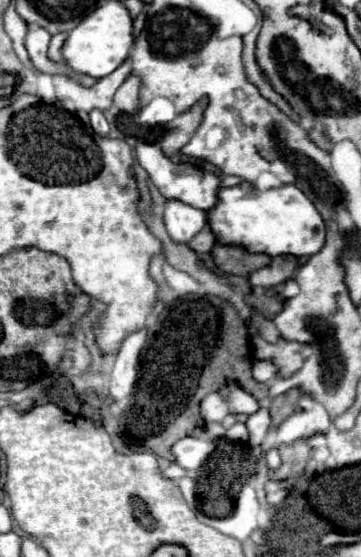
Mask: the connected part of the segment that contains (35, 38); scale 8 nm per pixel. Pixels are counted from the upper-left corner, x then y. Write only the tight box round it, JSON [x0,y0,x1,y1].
[26,25,96,87]

